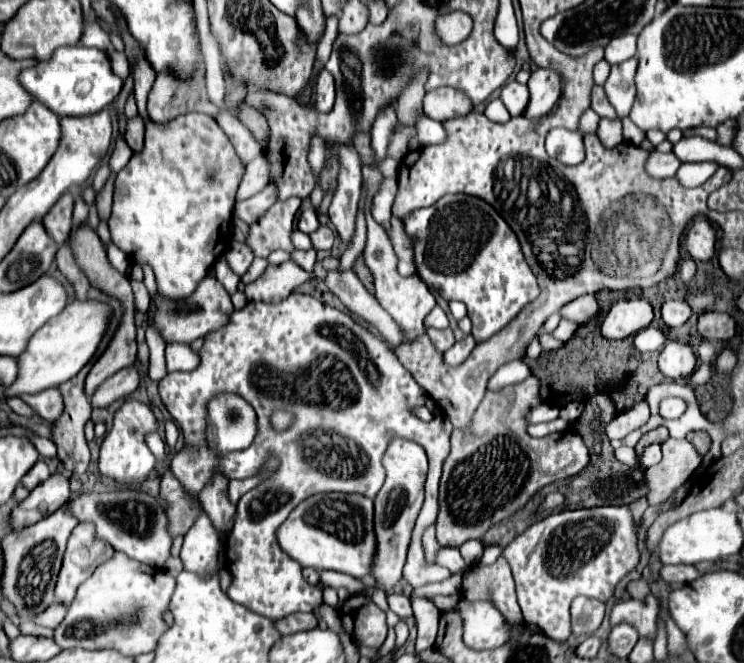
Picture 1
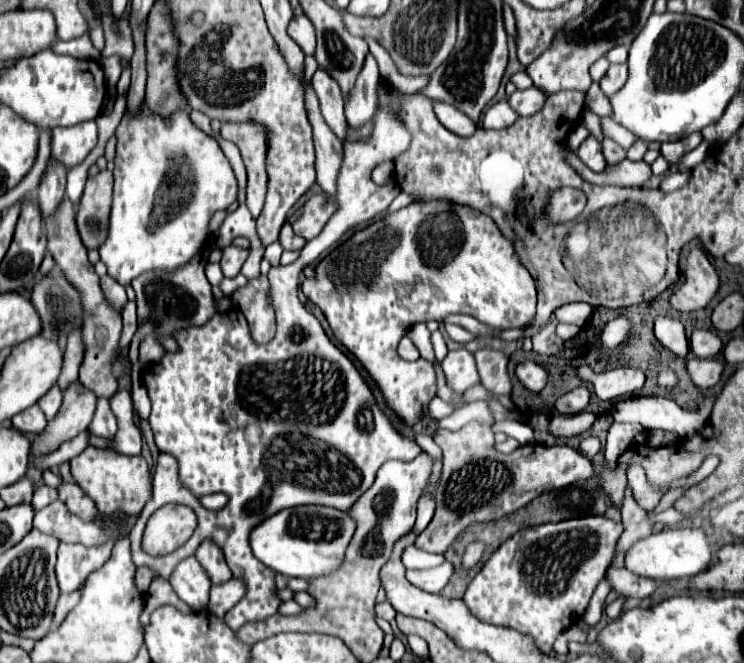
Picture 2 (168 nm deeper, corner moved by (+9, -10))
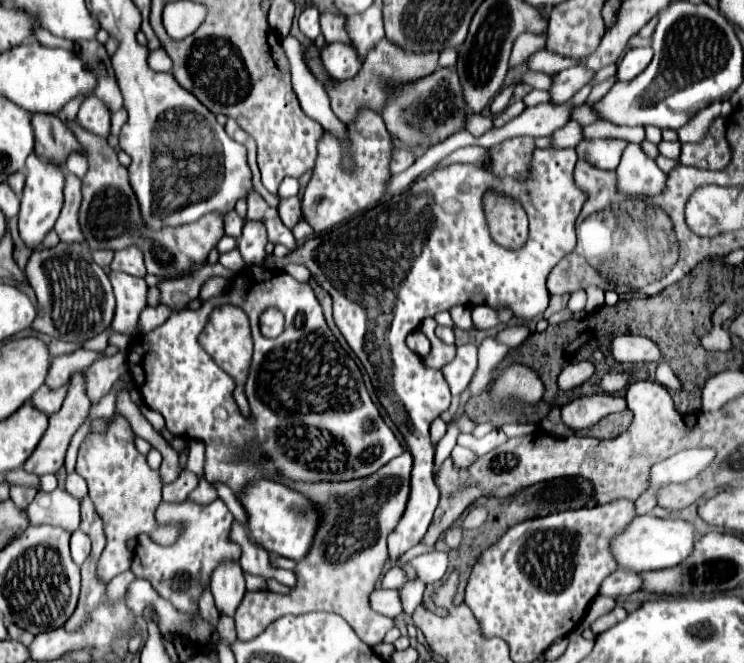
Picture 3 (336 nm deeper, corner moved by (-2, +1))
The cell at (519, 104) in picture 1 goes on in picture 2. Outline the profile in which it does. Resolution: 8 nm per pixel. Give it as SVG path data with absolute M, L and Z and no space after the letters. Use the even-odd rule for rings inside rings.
M529 87L525 91L515 91L509 97L509 105L519 113L519 115L535 115L537 111L543 109L547 101L547 93L541 91L539 87Z

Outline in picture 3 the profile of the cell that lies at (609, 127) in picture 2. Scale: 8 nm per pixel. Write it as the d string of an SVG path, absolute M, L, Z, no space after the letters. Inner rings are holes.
M582 104L582 106L578 106L576 112L572 112L572 118L578 120L582 126L588 126L588 124L594 124L596 120L600 120L600 114L594 108Z

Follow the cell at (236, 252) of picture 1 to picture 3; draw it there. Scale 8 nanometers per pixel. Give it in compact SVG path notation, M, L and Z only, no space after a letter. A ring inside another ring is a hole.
M246 222L242 236L238 238L238 250L246 264L260 264L266 246L266 228L262 222Z

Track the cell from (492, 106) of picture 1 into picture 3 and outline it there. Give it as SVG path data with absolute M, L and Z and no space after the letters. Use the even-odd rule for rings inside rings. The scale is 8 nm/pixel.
M532 90L532 92L528 92L528 94L522 98L522 102L524 102L526 106L536 106L536 104L540 104L540 102L550 102L550 98L548 98L546 94L548 94L548 92Z

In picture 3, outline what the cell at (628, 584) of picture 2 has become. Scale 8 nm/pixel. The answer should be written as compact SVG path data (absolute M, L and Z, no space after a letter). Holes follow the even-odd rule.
M618 568L616 572L612 572L600 586L600 594L610 596L610 598L618 598L618 596L628 596L634 594L642 588L642 578L638 572L630 570L630 568Z

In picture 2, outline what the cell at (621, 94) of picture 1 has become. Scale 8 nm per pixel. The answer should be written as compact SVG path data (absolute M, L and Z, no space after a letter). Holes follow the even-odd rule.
M611 65L609 71L605 73L605 77L601 79L601 89L607 97L611 97L613 93L617 93L627 81L627 65Z

